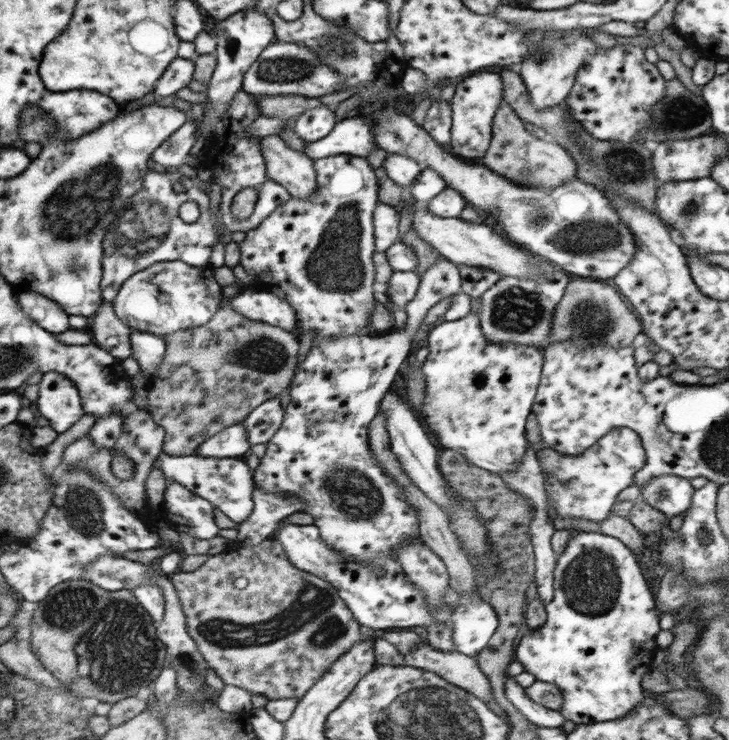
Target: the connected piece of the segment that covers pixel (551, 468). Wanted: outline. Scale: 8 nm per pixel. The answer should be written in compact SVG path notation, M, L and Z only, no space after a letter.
M630 428L610 430L593 446L581 455L561 455L550 448L537 452L537 460L542 465L541 471L548 471L545 478L545 489L549 506L556 509L557 516L562 518L580 518L602 522L608 518L616 502L616 496L634 484L634 474L644 467L646 459L644 448L638 434Z

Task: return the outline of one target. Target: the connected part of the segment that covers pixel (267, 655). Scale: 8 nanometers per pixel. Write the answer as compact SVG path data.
M271 537L260 542L257 546L232 547L226 552L210 556L206 559L204 566L197 568L194 572L176 572L169 577L178 593L182 610L186 613L187 633L196 641L202 656L205 656L210 663L210 668L222 679L224 685L238 686L251 694L264 694L269 699L301 699L308 692L308 689L314 687L314 684L317 684L318 680L328 672L330 665L334 664L335 660L346 654L360 640L367 638L360 631L361 624L355 621L353 612L340 598L339 592L333 587L333 584L296 568L288 560L286 553L284 553L284 547Z

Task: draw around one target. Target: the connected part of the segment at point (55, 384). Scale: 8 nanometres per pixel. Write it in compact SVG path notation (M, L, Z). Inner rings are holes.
M59 372L43 374L38 383L36 414L50 421L58 434L66 432L84 414L77 386Z

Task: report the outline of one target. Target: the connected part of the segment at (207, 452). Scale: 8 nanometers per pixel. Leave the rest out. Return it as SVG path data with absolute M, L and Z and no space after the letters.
M242 423L236 424L207 439L197 449L196 455L202 455L202 458L244 457L251 448L246 436L246 430Z

